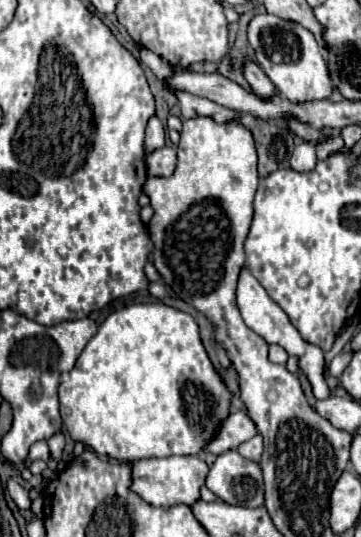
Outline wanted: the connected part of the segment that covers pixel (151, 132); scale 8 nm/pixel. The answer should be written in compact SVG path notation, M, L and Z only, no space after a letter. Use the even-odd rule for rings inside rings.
M153 115L147 123L147 131L145 131L145 151L151 153L159 147L165 145L165 133L163 133L163 123L159 121L157 115Z

